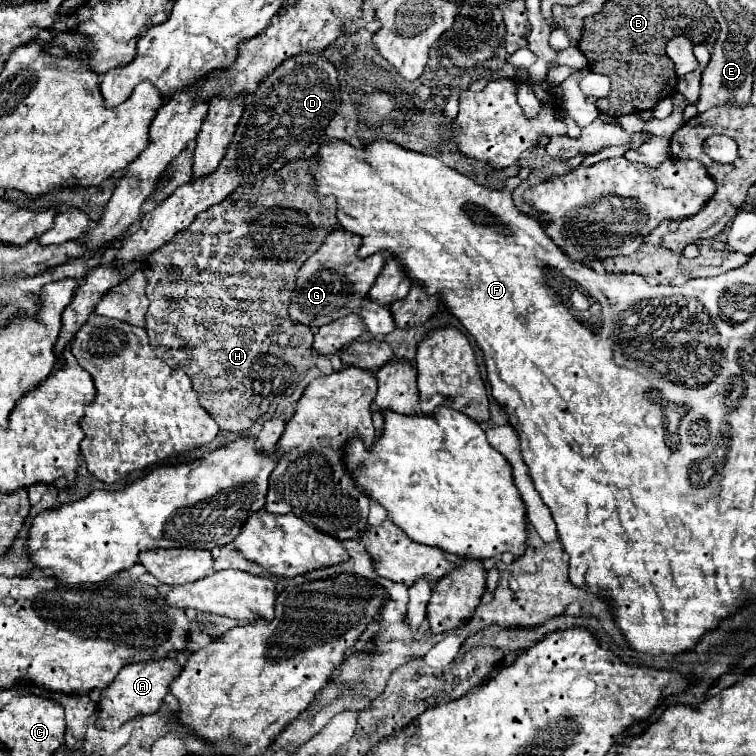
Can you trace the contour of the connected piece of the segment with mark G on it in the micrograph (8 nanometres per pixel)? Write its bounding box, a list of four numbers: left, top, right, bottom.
[289,229,385,327]

